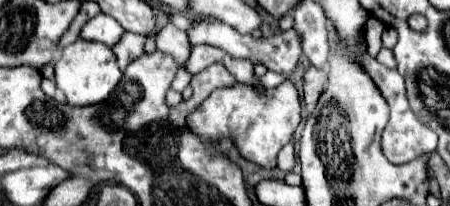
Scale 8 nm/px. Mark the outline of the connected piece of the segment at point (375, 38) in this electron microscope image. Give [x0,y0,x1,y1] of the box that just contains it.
[365,16,385,58]

